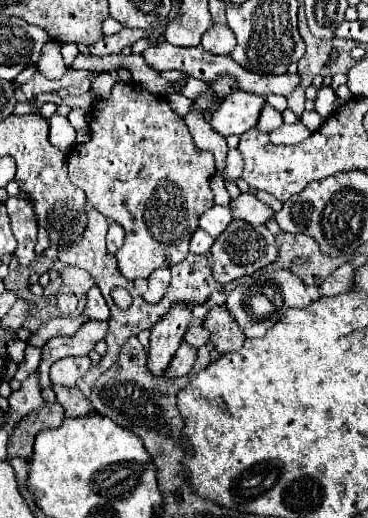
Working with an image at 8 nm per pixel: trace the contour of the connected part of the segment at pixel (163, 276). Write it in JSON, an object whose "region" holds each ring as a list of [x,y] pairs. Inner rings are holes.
{"region":[[[157,269],[157,271],[153,271],[153,275],[149,277],[149,289],[143,295],[143,299],[147,303],[157,303],[163,297],[163,293],[165,293],[165,289],[169,285],[169,277],[171,277],[169,269]]]}

